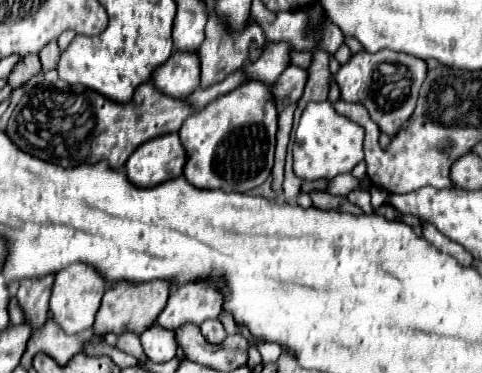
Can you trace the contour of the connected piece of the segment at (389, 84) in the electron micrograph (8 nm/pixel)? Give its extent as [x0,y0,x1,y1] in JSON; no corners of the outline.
[335,50,427,136]

